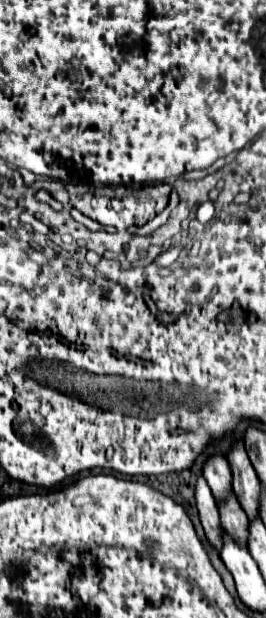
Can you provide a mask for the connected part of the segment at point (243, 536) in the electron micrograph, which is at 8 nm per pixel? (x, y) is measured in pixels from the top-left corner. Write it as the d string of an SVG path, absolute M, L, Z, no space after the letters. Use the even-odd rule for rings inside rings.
M230 495L230 499L226 503L218 505L220 509L220 519L222 519L222 527L228 529L228 533L232 533L232 537L236 537L236 541L248 541L248 517L244 513L244 509L240 507L240 503L236 501L234 495Z

